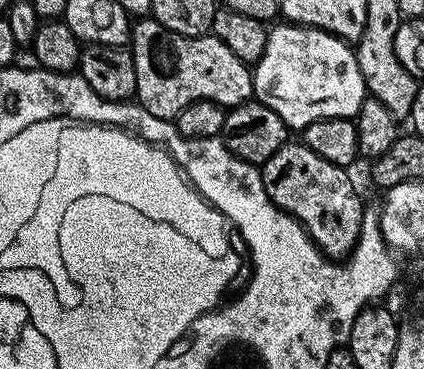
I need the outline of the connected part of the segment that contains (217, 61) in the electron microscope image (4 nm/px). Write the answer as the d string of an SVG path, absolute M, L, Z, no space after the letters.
M143 17L131 28L129 50L137 69L138 106L153 117L171 121L193 101L213 101L225 109L239 107L252 98L252 68L236 57L216 35L185 37L165 29L158 21Z

